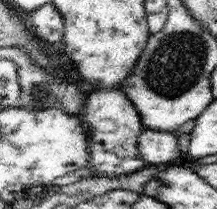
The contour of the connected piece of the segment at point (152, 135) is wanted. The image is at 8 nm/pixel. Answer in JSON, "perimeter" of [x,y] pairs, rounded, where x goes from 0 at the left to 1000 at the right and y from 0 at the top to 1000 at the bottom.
{"perimeter":[[[664,617],[650,646],[650,746],[682,785],[765,785],[848,751],[820,708],[820,651],[806,636]]]}

